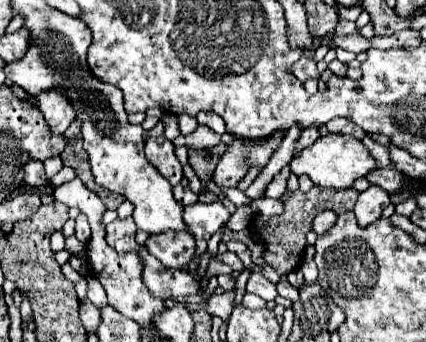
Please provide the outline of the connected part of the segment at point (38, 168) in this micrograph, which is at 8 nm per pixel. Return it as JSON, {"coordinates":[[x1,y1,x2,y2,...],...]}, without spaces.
{"coordinates":[[30,159,30,163,24,165,24,181,28,185,32,185,32,187,42,187,46,183,46,175,44,175,42,161]]}

